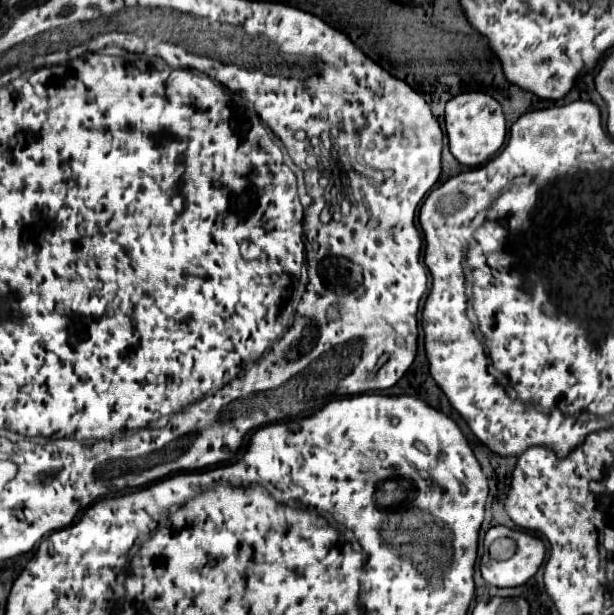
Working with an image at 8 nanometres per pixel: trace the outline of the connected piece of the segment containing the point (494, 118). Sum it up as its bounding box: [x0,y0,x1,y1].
[446,91,506,165]

